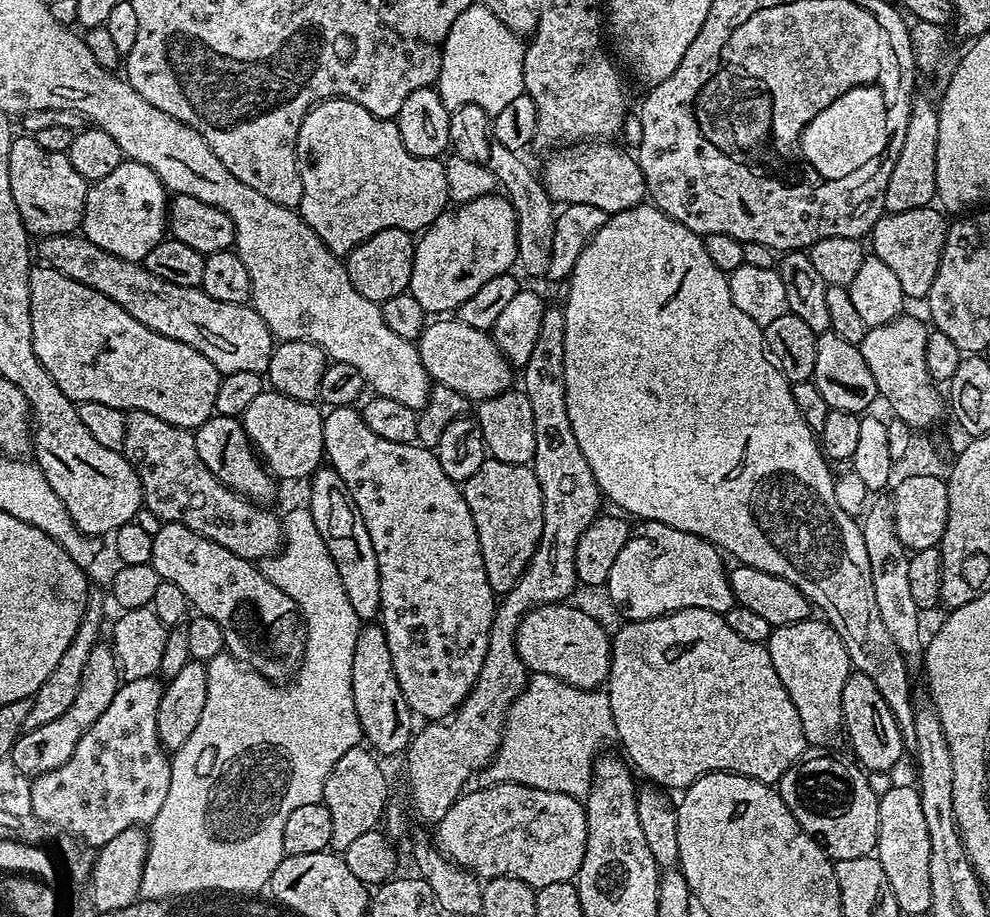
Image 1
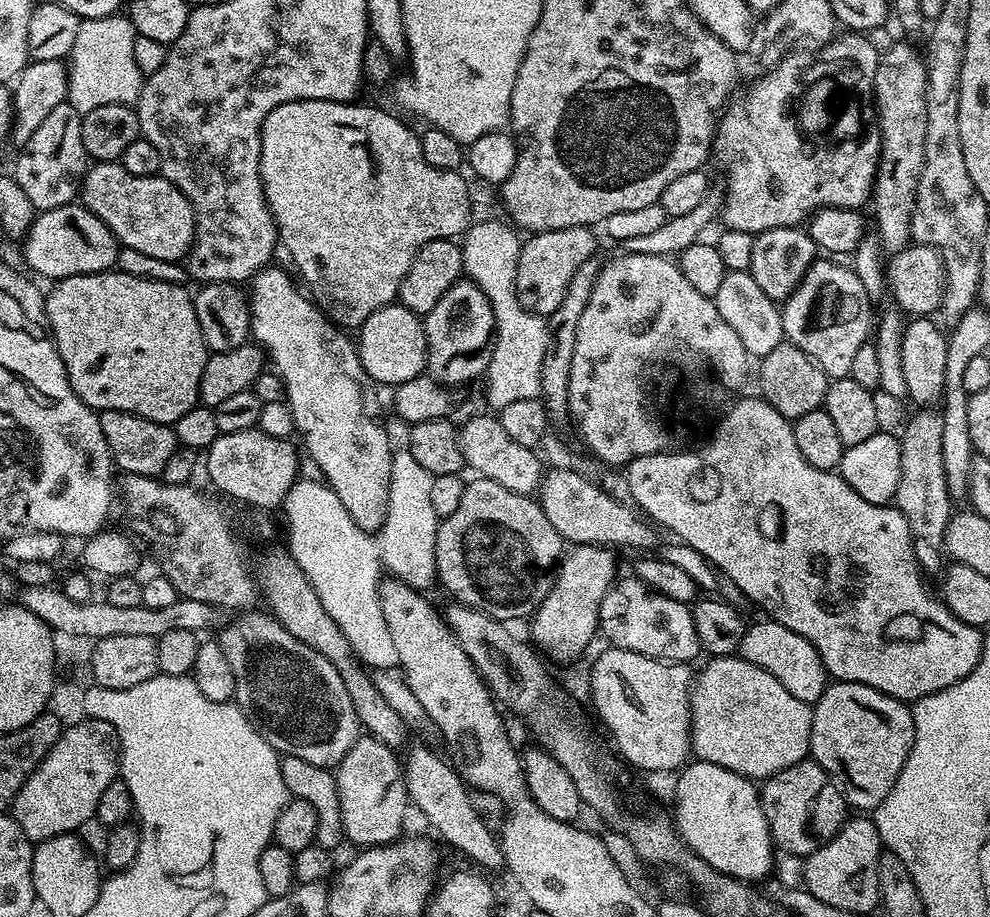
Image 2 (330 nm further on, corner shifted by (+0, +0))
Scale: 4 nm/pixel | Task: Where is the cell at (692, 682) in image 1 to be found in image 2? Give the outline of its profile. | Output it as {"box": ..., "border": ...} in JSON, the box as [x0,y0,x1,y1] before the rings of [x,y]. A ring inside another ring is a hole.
{"box":[691,655,812,782],"border":[[[740,655],[718,656],[707,661],[701,672],[695,673],[691,696],[691,755],[714,766],[734,770],[753,782],[763,782],[768,777],[794,766],[809,755],[808,739],[812,733],[812,708],[794,698],[774,674],[766,674],[758,666],[746,662]]]}

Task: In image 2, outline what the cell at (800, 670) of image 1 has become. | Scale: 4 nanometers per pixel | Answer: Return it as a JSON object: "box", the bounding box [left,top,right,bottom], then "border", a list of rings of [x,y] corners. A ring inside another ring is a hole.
{"box":[738,618,830,705],"border":[[[760,618],[757,624],[749,623],[744,629],[744,637],[740,643],[738,655],[746,662],[766,670],[766,674],[774,674],[794,698],[798,698],[808,705],[815,705],[817,700],[822,698],[824,689],[830,683],[828,671],[824,668],[822,658],[802,634],[794,634],[794,630],[786,630],[777,620],[771,618]]]}

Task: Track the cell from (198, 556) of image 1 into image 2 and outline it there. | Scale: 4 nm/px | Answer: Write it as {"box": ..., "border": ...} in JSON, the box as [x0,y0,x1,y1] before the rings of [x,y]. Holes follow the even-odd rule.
{"box":[219,611,362,769],"border":[[[245,611],[237,615],[240,617],[236,624],[225,623],[219,629],[220,649],[222,654],[226,654],[226,662],[230,662],[230,670],[234,670],[235,703],[240,705],[253,726],[276,752],[302,758],[313,766],[335,769],[362,732],[354,714],[354,702],[350,702],[350,694],[346,694],[346,682],[342,682],[342,674],[338,674],[338,670],[321,652],[294,638],[294,634],[287,632],[271,615],[256,611]]]}

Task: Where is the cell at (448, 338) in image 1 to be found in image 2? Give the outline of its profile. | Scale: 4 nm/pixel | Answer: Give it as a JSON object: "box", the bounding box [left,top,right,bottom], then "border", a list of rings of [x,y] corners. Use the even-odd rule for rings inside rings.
{"box":[358,302,428,386],"border":[[[393,302],[384,308],[374,310],[370,318],[358,329],[358,351],[366,374],[377,385],[395,386],[410,382],[410,378],[421,375],[428,363],[428,343],[424,333],[424,322],[399,302]]]}

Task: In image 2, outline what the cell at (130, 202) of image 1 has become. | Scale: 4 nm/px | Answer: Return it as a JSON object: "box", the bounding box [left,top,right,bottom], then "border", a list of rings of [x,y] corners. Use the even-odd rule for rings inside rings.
{"box":[22,202,118,282],"border":[[[73,202],[49,212],[40,212],[28,227],[22,247],[24,260],[37,272],[35,275],[55,282],[86,272],[109,271],[116,262],[118,241],[102,218],[95,216],[83,203]]]}

